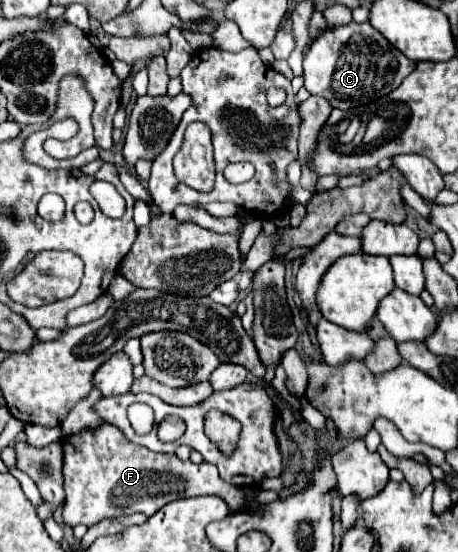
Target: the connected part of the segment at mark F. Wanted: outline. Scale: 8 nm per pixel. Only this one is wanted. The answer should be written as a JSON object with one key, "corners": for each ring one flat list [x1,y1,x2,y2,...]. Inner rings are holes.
{"corners":[[102,423,94,431,68,435,62,439,62,447,66,491,62,523,68,527,92,527,102,519,132,513,144,513,150,517,166,503,182,497,216,495,226,501,230,511,238,511,246,505,242,487,222,481,214,465,194,465,192,461,180,461,176,455,154,453,146,447,134,445,132,441,126,441,126,435,110,423]]}

